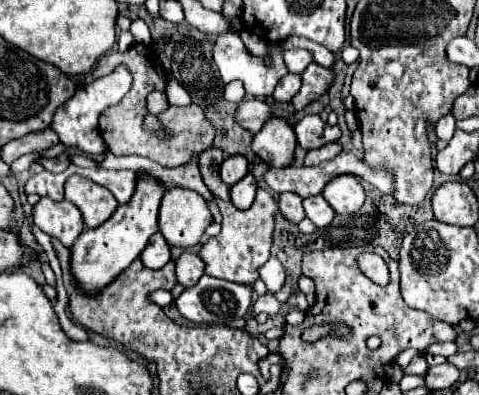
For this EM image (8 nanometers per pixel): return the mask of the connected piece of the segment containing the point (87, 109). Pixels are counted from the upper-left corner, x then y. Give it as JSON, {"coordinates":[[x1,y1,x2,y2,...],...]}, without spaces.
{"coordinates":[[119,64,113,72,101,76,101,78,95,78,93,82,77,88,77,92,69,98,69,102,65,102,63,106,57,108,51,128,59,134,59,140,67,146,77,146,81,152,93,154,93,156,105,154,105,142,99,134,93,134,93,130,97,128,97,120,99,120,101,112,107,110,109,106,115,106,115,102,121,102,121,98,131,90,131,84,133,84,131,72,123,64]]}

